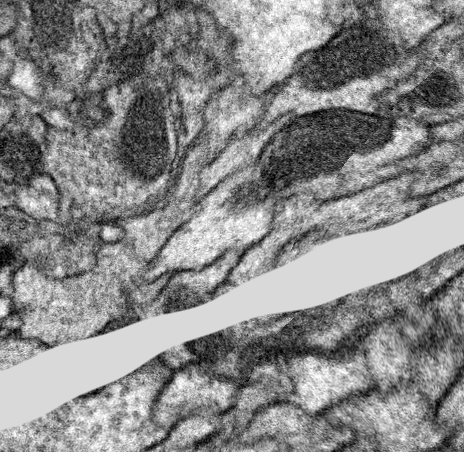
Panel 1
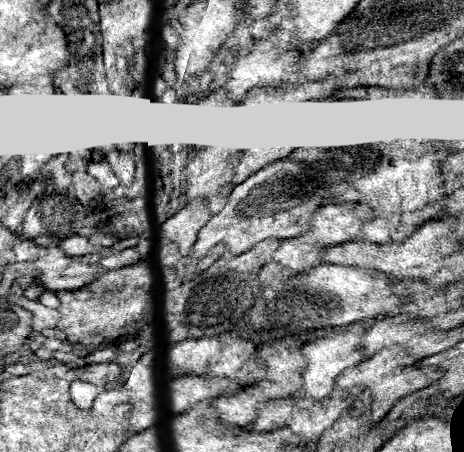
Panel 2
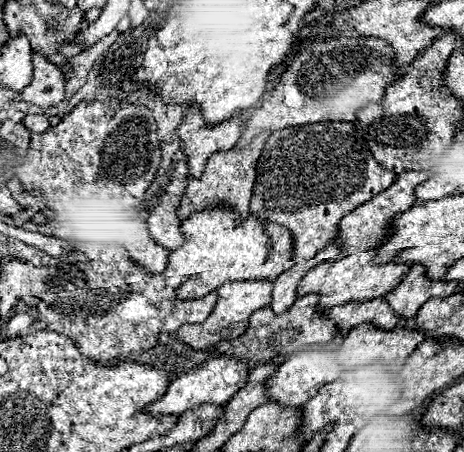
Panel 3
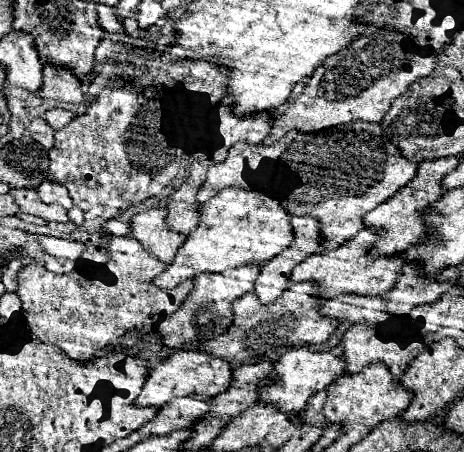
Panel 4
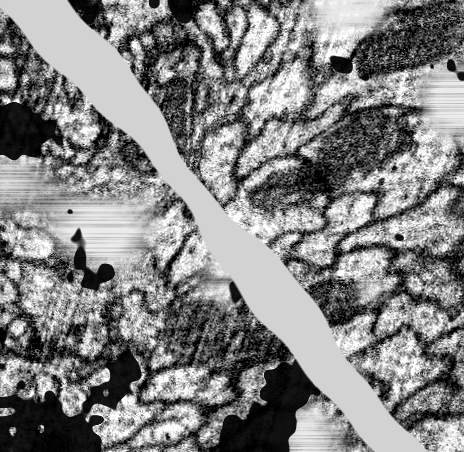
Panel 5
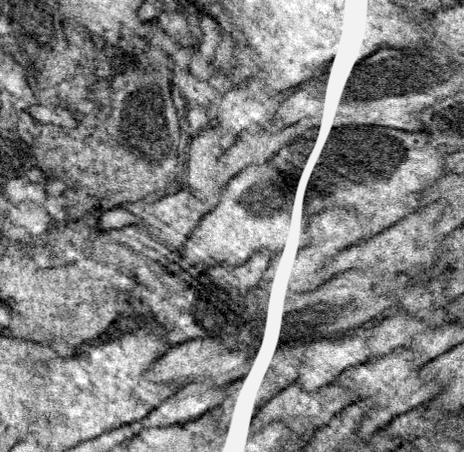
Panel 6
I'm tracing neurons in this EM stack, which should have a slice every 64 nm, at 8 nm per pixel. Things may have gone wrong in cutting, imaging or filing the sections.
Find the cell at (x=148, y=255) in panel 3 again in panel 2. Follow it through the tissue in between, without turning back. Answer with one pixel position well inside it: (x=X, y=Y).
(x=183, y=227)

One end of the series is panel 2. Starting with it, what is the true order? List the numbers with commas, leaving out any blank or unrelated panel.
2, 5, 6, 1, 4, 3

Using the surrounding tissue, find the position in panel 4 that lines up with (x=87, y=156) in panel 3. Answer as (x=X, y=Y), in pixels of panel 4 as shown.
(x=110, y=152)

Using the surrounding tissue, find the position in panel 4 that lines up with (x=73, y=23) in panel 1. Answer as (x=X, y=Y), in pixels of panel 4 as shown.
(x=77, y=23)

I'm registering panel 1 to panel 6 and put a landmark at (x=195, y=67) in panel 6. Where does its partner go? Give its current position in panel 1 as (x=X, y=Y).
(x=192, y=66)

